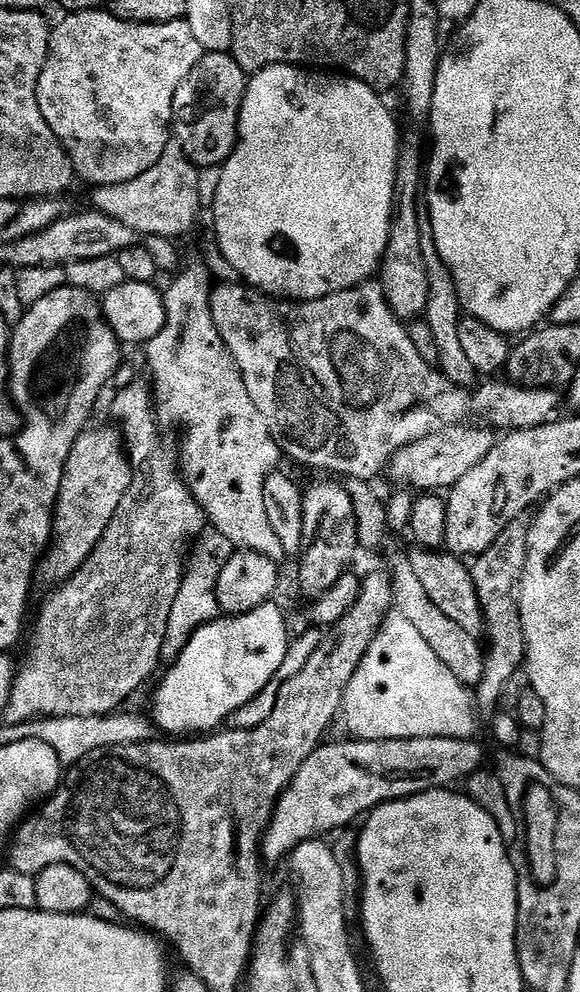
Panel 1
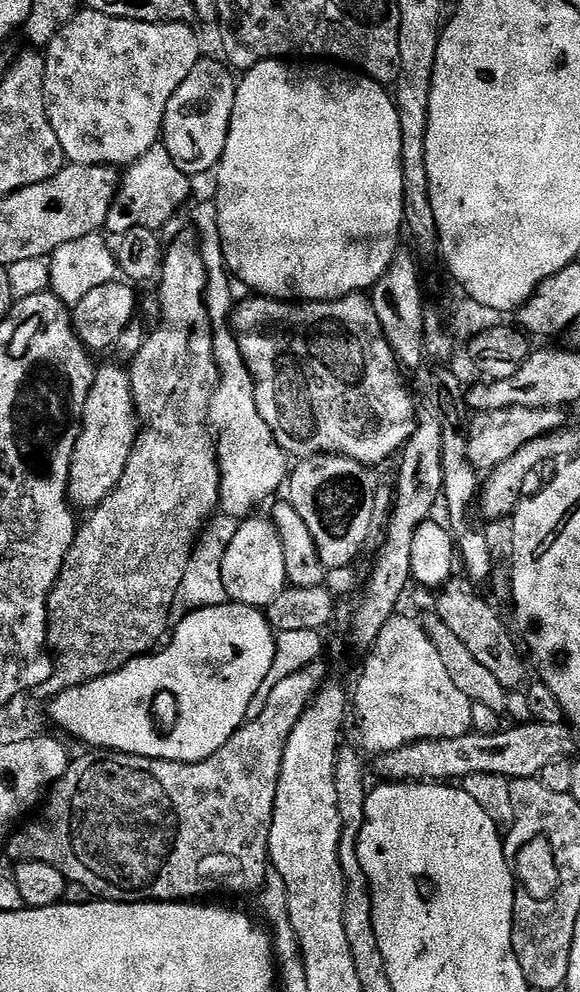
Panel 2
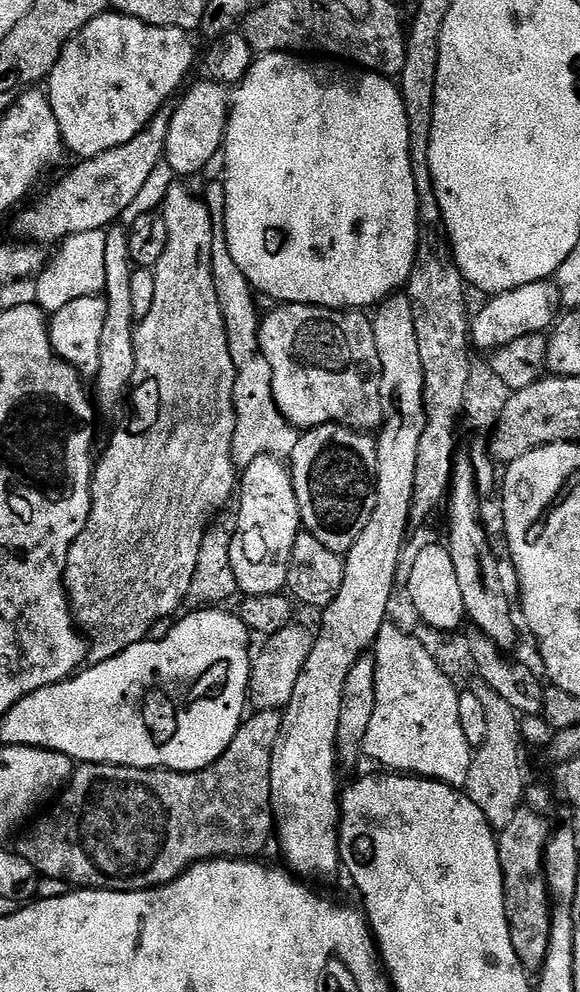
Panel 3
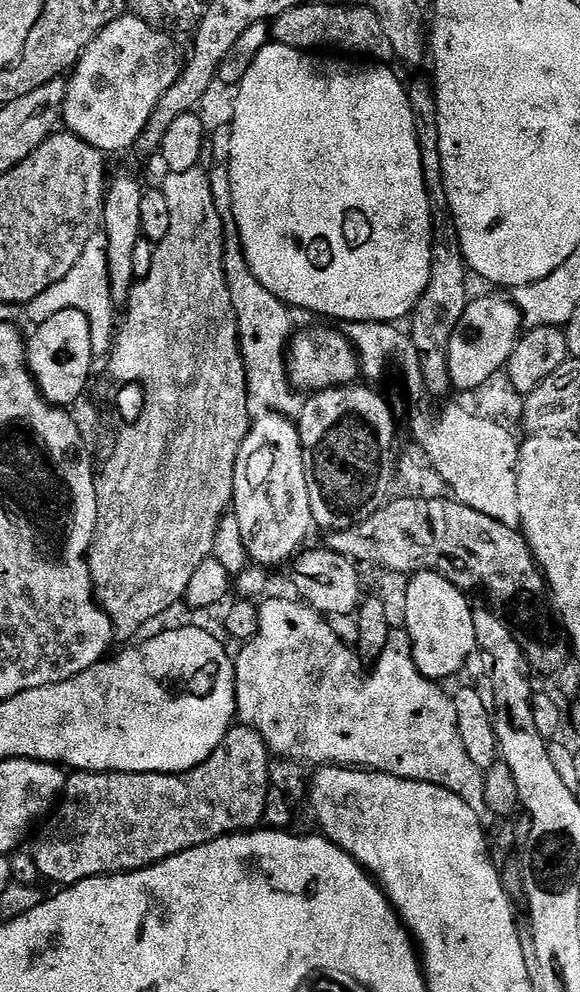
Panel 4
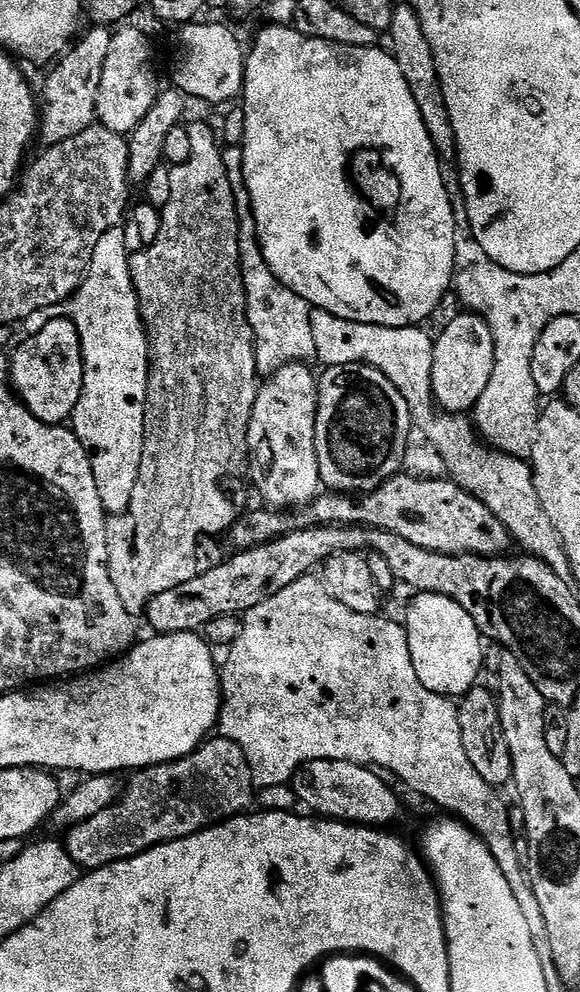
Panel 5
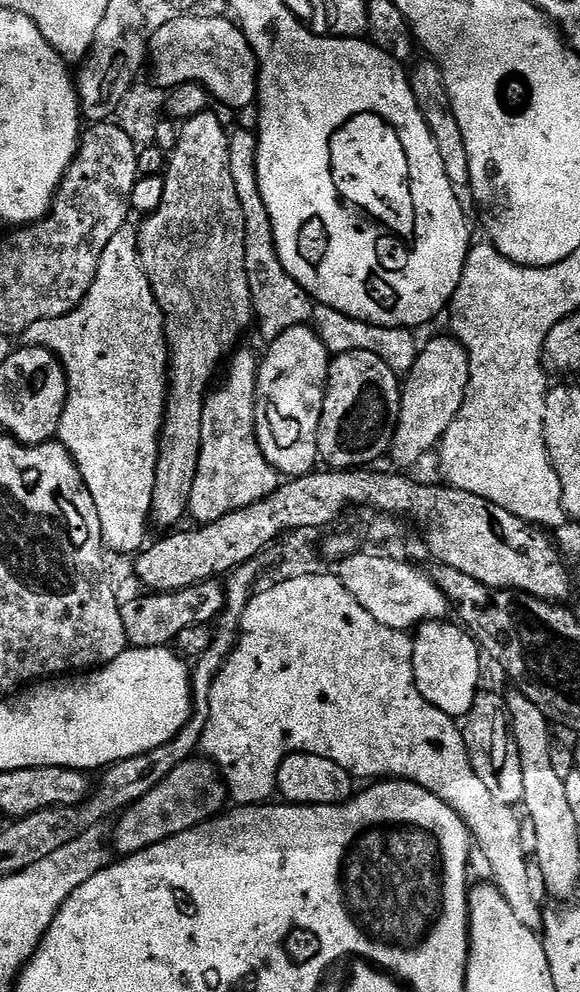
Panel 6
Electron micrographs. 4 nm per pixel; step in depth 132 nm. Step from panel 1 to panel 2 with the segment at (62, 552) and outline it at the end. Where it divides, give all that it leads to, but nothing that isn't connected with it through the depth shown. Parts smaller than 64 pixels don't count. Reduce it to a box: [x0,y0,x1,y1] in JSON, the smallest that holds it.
[68,363,138,509]

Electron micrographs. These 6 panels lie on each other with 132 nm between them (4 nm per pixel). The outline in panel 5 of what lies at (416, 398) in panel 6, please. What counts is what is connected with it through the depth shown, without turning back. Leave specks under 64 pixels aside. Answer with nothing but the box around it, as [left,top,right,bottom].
[432,314,494,414]

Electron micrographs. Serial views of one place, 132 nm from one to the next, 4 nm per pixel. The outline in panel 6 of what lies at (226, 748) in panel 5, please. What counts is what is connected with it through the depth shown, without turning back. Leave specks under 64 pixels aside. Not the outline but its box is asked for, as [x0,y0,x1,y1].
[110,758,229,857]

